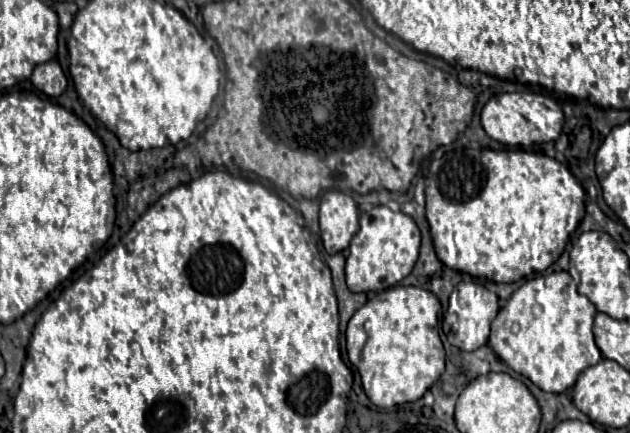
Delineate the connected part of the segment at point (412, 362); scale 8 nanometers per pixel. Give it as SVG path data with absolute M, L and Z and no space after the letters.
M393 287L377 293L355 311L347 325L347 355L357 367L371 403L389 409L411 403L445 371L445 349L439 337L439 299L421 287Z

